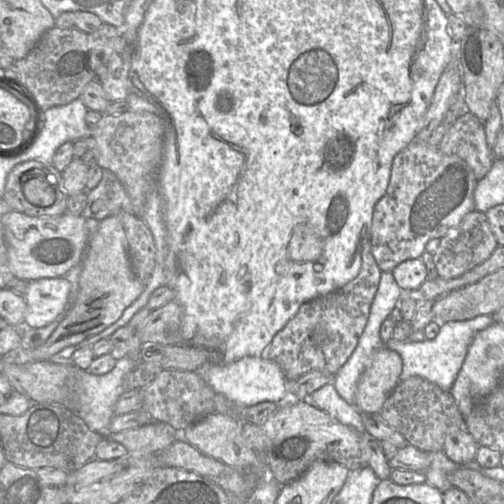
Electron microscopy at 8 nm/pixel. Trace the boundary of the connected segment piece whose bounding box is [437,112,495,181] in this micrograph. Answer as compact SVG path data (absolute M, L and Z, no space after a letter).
M470 112L449 125L437 147L446 155L464 160L477 181L485 177L495 160L486 141L485 122Z

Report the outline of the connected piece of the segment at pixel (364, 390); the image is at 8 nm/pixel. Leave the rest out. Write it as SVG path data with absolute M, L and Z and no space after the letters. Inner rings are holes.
M383 347L376 351L362 374L356 390L355 406L362 413L379 413L383 404L399 382L402 360L395 351Z

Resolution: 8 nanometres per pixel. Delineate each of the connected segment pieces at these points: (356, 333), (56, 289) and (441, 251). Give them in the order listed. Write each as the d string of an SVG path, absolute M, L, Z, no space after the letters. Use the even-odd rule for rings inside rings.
M368 240L362 249L358 275L343 287L302 304L295 316L273 337L261 356L275 361L289 381L312 371L335 375L357 346L369 317L381 273Z
M65 277L42 278L29 281L24 293L26 302L24 324L30 328L42 328L61 317L70 305L71 284Z
M474 210L462 218L453 230L449 230L440 238L439 246L432 255L437 274L442 279L459 277L484 262L498 245L486 214Z

